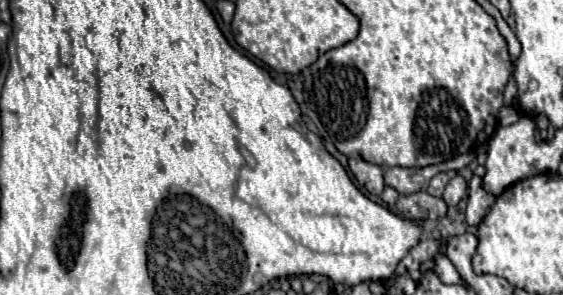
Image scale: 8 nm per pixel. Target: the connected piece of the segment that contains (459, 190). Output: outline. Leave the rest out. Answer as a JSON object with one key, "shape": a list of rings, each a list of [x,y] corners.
{"shape":[[[454,176],[454,178],[446,184],[442,198],[444,198],[444,202],[446,202],[448,206],[456,206],[456,204],[462,200],[464,194],[466,194],[466,180],[464,180],[462,176]]]}

